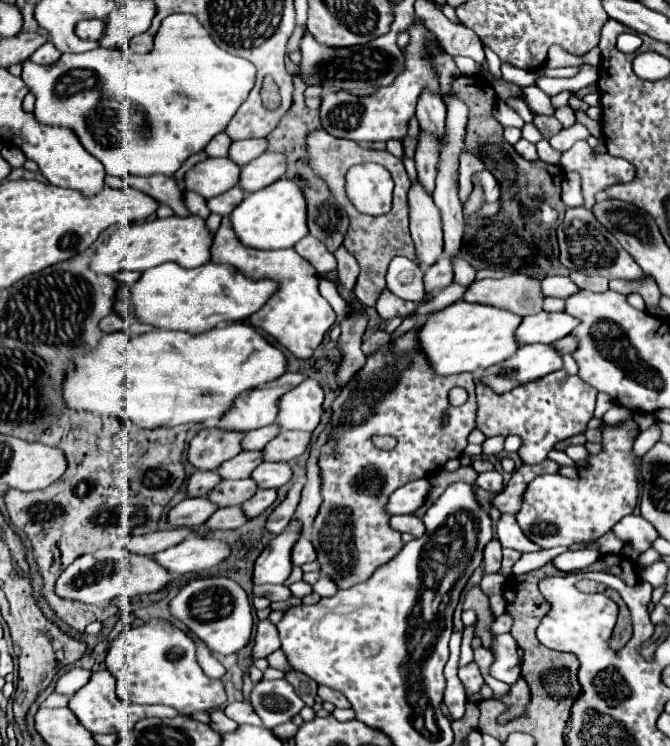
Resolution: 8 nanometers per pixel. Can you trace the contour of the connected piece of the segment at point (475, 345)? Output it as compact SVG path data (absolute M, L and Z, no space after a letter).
M457 300L455 304L425 316L423 324L417 328L417 344L425 354L431 370L439 376L485 370L515 354L519 348L515 342L515 328L519 322L521 316L513 312Z

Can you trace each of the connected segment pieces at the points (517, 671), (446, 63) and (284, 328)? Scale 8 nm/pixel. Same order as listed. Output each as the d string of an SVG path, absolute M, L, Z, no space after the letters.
M499 634L491 640L491 654L493 664L489 668L489 674L505 684L517 682L521 676L521 668L517 666L517 644L511 634Z
M437 54L435 56L435 68L439 74L439 82L441 82L441 94L449 94L451 92L451 82L461 76L453 58L449 54Z
M223 218L219 232L213 238L211 262L235 266L241 274L251 280L273 280L277 282L277 292L265 302L261 310L249 316L249 322L255 328L261 328L273 336L283 348L287 348L295 358L311 358L315 348L323 342L327 330L335 324L335 312L329 302L317 290L317 272L315 268L301 258L293 248L287 250L251 250L237 242L229 218Z

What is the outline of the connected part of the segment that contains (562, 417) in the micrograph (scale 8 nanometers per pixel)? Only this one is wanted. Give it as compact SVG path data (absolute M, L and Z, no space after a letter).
M565 370L551 372L535 382L527 382L507 394L493 394L487 386L477 382L477 428L488 437L498 435L515 434L521 438L521 448L519 448L519 458L523 464L539 464L547 458L551 448L575 434L581 434L587 426L587 422L593 418L593 408L595 408L595 396L597 390L589 384L585 384L577 376L569 376Z

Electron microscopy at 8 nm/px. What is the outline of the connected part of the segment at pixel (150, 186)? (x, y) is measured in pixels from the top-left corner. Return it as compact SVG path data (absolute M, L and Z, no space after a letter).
M131 176L131 178L123 179L135 190L155 198L157 202L161 202L165 206L169 206L177 216L191 216L189 208L183 202L185 192L173 178L167 178L167 176L145 176L145 178Z

